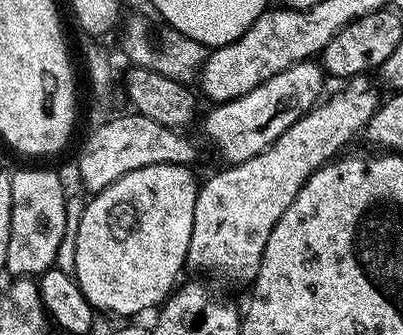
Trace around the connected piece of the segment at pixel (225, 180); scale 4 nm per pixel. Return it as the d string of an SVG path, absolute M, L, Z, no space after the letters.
M366 75L352 76L342 87L343 89L336 96L328 95L310 112L306 112L297 122L293 122L293 126L289 126L289 130L285 130L285 134L281 134L281 138L277 138L277 142L273 142L264 152L240 164L224 167L224 172L209 177L204 184L202 181L197 202L193 206L193 234L189 238L187 251L186 267L195 271L192 273L216 272L219 276L228 276L239 284L245 283L244 285L257 278L265 242L269 242L269 234L273 234L273 226L277 226L281 214L289 210L301 186L305 186L307 179L317 169L336 159L346 149L343 147L358 132L360 135L366 129L369 118L373 118L373 114L379 109L381 95L379 96L374 82Z

